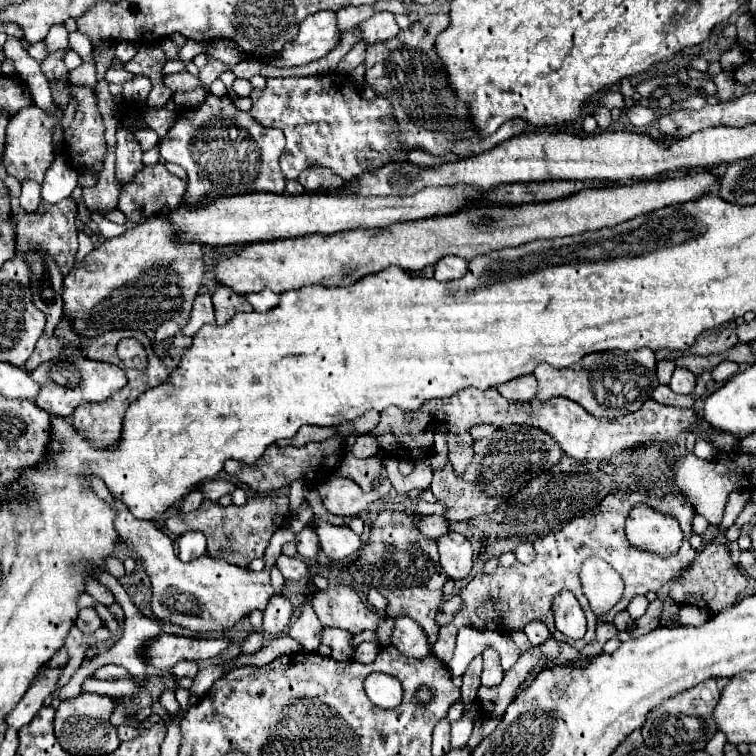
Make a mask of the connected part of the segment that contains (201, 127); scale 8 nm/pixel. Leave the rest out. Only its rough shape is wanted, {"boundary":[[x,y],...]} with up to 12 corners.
{"boundary":[[228,96],[178,112],[158,142],[184,200],[284,192],[282,130]]}

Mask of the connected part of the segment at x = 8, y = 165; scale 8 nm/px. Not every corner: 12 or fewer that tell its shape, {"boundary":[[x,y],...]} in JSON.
{"boundary":[[38,106],[8,120],[2,166],[42,182],[56,116]]}

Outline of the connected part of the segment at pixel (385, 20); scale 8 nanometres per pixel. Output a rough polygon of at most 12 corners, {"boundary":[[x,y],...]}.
{"boundary":[[390,12],[360,22],[366,44],[392,40],[400,32]]}

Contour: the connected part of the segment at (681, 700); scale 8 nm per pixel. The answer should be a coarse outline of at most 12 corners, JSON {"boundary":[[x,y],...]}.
{"boundary":[[716,680],[668,698],[646,718],[660,754],[704,750],[718,730]]}

